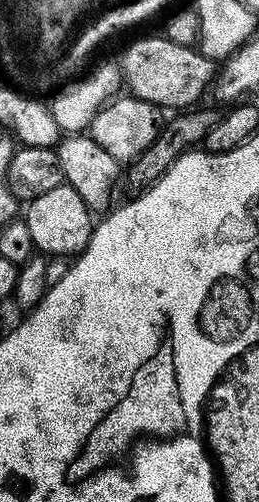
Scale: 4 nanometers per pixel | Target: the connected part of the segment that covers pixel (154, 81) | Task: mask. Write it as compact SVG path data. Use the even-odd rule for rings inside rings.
M166 35L147 36L144 40L135 40L123 52L123 68L121 64L121 80L124 85L129 87L130 95L141 98L145 102L154 104L160 110L175 108L171 110L187 110L192 106L198 105L203 95L208 95L212 87L217 71L216 61L205 58L198 47L190 44L178 44L168 40Z

